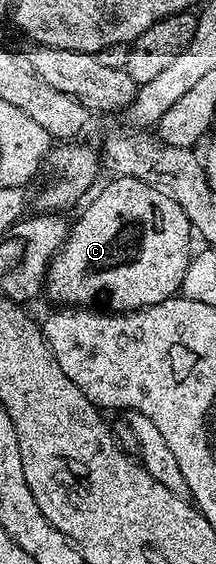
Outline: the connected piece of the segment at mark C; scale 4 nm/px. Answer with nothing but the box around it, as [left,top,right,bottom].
[44,177,194,312]

